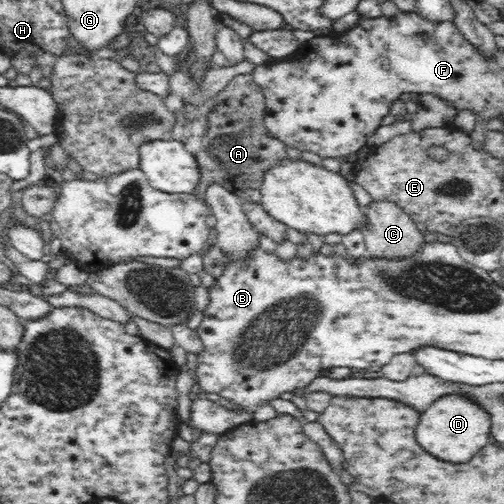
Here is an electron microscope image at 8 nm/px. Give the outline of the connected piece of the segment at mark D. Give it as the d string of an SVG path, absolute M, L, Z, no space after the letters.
M448 394L435 400L421 413L416 428L416 440L424 450L454 464L467 463L489 444L491 434L489 414L463 394Z

